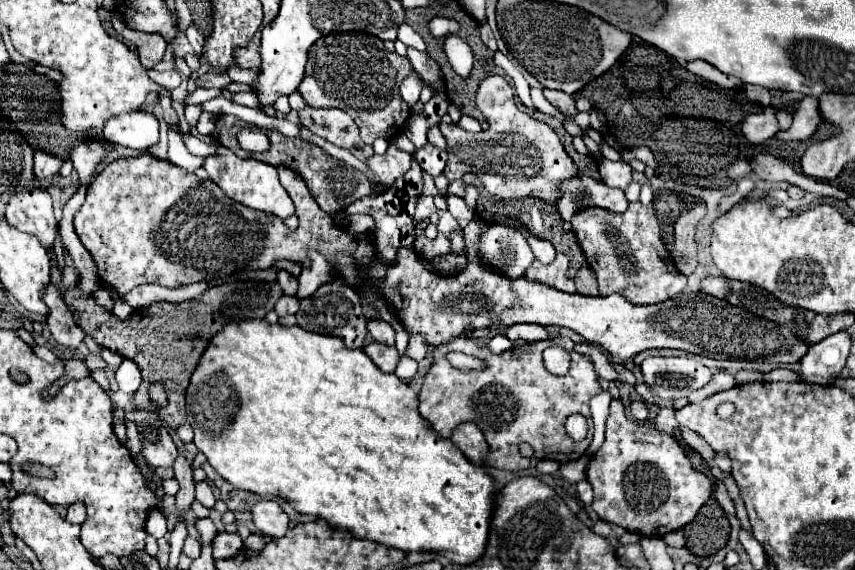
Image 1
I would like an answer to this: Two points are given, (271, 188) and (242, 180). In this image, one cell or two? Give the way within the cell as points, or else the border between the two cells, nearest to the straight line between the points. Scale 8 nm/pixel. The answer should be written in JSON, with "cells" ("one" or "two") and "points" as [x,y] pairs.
{"cells":"one","points":[[256,186]]}

